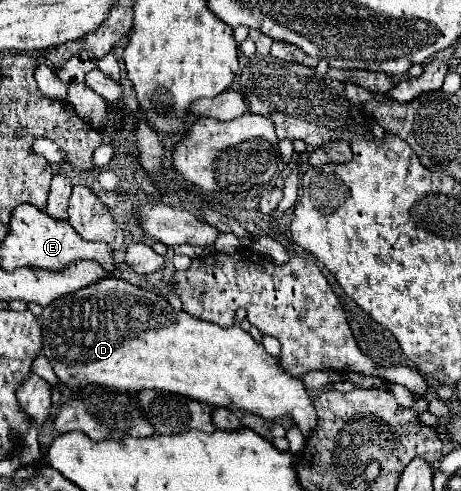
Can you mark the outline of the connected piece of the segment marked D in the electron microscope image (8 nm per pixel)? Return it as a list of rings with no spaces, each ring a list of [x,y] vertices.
[[[103,277],[43,307],[41,329],[43,353],[51,361],[59,381],[67,387],[79,389],[95,383],[127,393],[141,389],[159,389],[193,397],[195,401],[205,401],[213,407],[227,407],[229,411],[249,411],[263,417],[265,421],[287,417],[301,429],[305,437],[311,437],[311,433],[315,433],[317,429],[315,407],[305,383],[293,377],[277,357],[269,355],[263,345],[249,335],[249,331],[241,329],[239,325],[223,329],[185,311],[177,311],[159,291],[145,291],[125,279]]]

